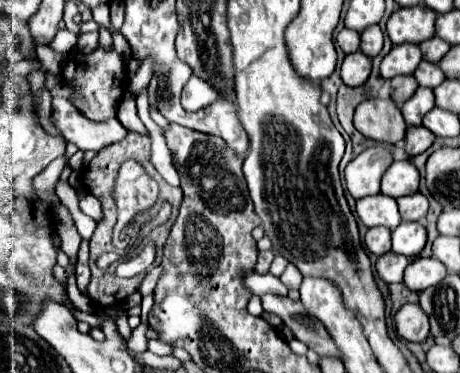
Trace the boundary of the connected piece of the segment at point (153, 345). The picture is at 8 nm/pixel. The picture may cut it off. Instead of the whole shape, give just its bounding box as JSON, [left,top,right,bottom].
[148,339,172,356]

